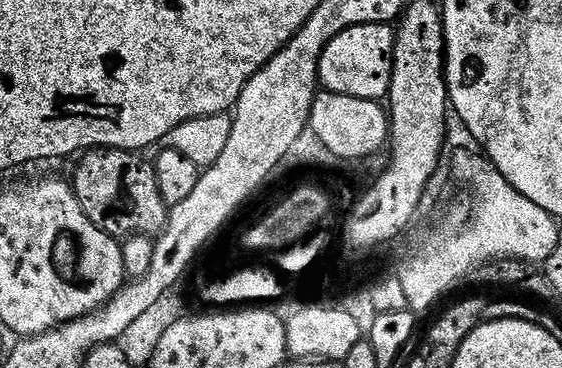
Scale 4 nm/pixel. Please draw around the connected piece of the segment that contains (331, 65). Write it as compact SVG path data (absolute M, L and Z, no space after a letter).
M373 21L344 28L328 44L320 60L318 81L322 89L345 97L384 101L389 94L395 40L394 27L385 25L385 22Z

